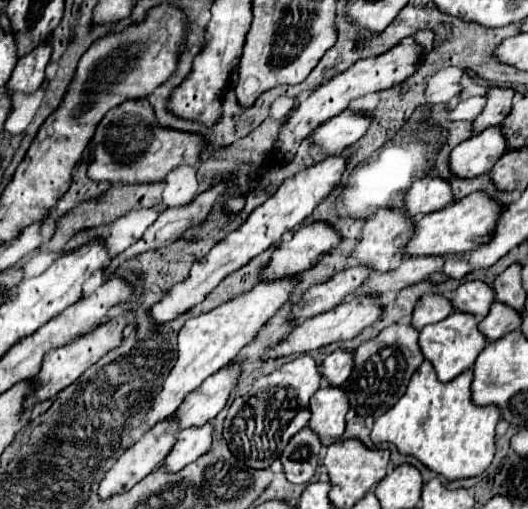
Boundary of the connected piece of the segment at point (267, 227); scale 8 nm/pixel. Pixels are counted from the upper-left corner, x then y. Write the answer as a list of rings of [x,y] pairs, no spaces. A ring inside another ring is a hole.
[[[344,155],[338,157],[326,157],[326,161],[316,163],[314,167],[306,169],[306,173],[298,173],[290,179],[286,179],[278,191],[260,207],[256,207],[250,217],[234,231],[230,231],[222,241],[218,241],[208,255],[204,255],[202,259],[198,259],[192,269],[190,275],[182,281],[172,285],[172,289],[150,307],[150,323],[158,325],[158,323],[168,323],[174,317],[180,317],[182,313],[190,311],[194,305],[202,303],[206,299],[206,295],[232,271],[244,267],[250,259],[254,259],[256,255],[260,255],[262,251],[266,251],[270,245],[278,243],[280,237],[296,227],[302,225],[302,221],[314,211],[314,207],[318,203],[322,203],[326,199],[326,195],[340,183],[340,177],[344,173],[346,167],[346,159]]]

